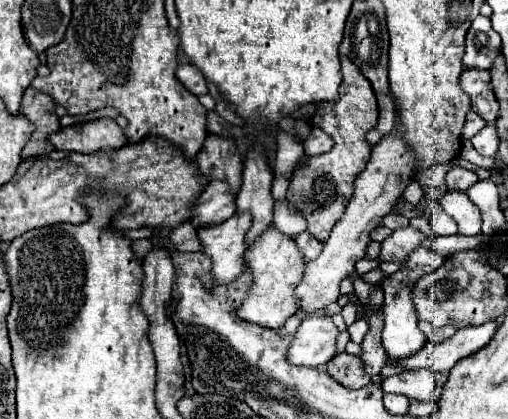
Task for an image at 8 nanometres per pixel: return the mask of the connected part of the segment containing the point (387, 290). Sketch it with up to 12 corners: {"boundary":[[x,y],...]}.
{"boundary":[[418,247],[384,279],[382,345],[390,361],[418,353],[426,337],[410,301],[412,283],[444,259]]}

